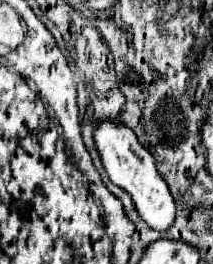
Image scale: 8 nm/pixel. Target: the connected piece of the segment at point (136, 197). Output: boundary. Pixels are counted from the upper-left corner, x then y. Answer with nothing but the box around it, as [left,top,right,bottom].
[95,121,175,231]

